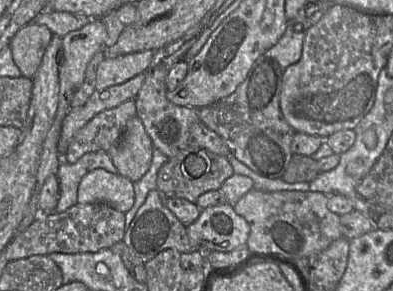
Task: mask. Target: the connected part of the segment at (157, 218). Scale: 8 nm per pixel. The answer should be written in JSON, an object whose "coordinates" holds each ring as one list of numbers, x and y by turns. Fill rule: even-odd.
{"coordinates":[[158,189,151,190,134,216,130,227,125,231,122,242,133,255,144,263,166,249,175,249,180,253,199,250,191,243,186,226,166,207,165,198]]}

